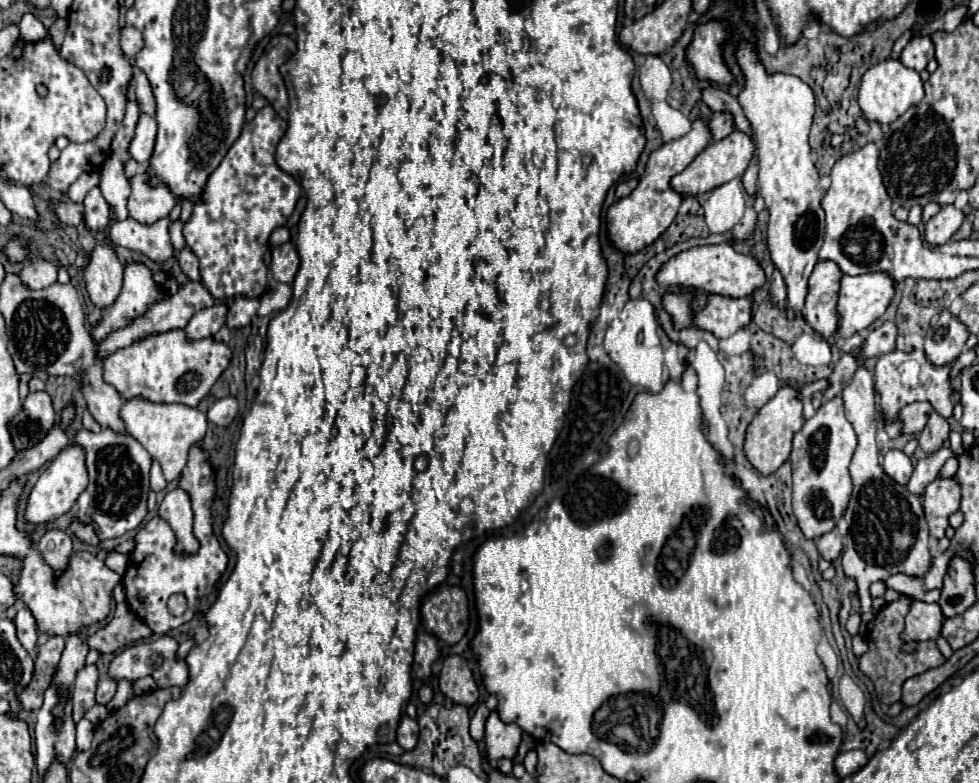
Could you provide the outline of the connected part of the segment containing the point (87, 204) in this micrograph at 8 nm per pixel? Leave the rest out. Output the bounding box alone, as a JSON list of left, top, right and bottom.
[83,187,109,231]

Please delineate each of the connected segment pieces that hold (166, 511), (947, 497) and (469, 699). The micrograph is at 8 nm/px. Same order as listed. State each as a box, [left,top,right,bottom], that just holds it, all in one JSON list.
[[159,489,199,555],[923,477,961,539],[439,655,479,705]]

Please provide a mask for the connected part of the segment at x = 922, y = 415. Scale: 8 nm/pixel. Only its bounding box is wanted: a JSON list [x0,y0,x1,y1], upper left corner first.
[899,403,933,435]

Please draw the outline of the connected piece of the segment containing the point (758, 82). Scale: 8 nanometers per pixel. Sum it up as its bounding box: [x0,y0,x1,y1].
[737,45,825,317]

